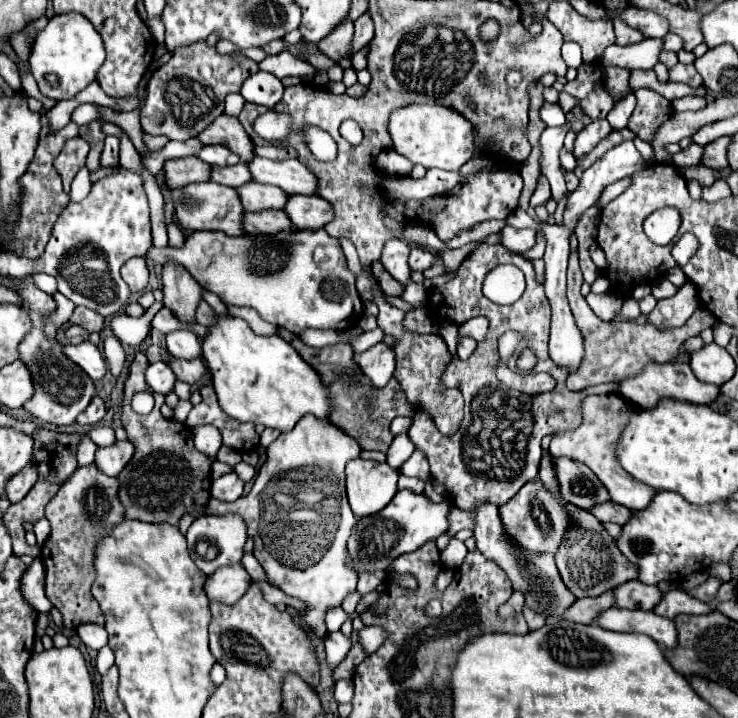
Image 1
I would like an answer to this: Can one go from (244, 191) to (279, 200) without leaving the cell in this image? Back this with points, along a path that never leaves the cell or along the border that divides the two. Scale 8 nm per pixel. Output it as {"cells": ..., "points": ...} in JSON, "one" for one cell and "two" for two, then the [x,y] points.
{"cells":"one","points":[[268,199]]}

